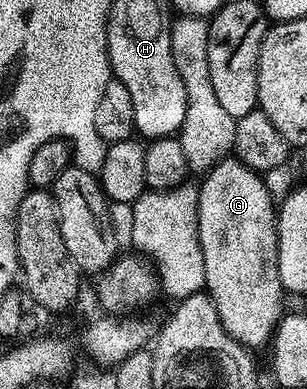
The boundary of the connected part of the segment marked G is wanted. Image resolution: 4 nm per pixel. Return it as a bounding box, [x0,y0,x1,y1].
[197,156,283,348]

